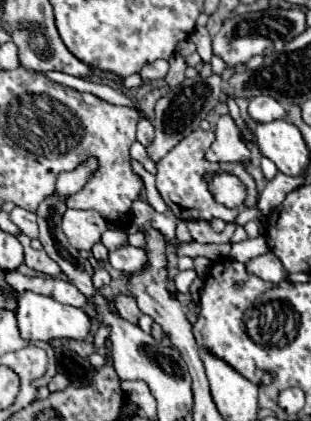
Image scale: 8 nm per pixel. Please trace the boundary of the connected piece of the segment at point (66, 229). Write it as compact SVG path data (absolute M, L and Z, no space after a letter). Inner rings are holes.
M67 209L63 215L63 233L79 251L91 251L107 227L107 221L93 209Z

